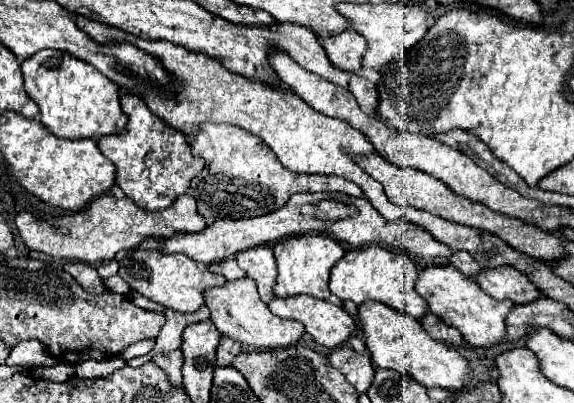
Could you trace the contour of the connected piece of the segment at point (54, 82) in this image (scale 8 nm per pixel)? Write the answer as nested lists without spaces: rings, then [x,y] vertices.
[[[43,49],[23,61],[23,79],[27,95],[39,105],[41,123],[57,137],[105,137],[119,133],[127,125],[127,115],[119,107],[119,87],[101,75],[91,63],[81,63],[65,51]]]

